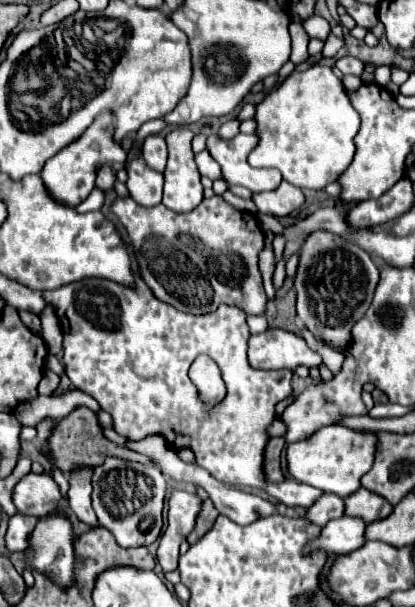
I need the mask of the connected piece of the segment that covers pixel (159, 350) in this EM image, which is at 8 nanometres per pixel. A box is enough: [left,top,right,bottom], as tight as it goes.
[45,279,321,507]

